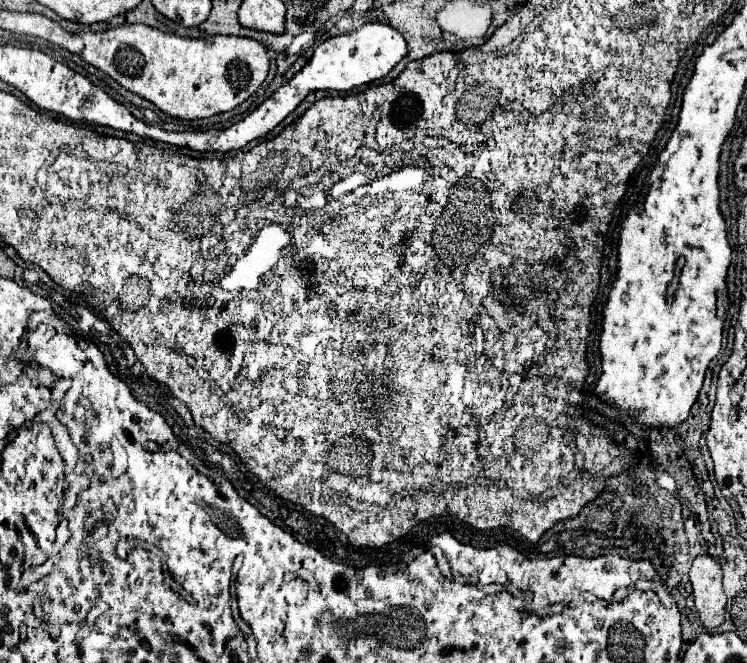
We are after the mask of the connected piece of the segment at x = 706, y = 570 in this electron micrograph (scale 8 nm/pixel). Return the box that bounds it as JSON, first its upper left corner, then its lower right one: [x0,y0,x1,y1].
[688,554,726,630]

